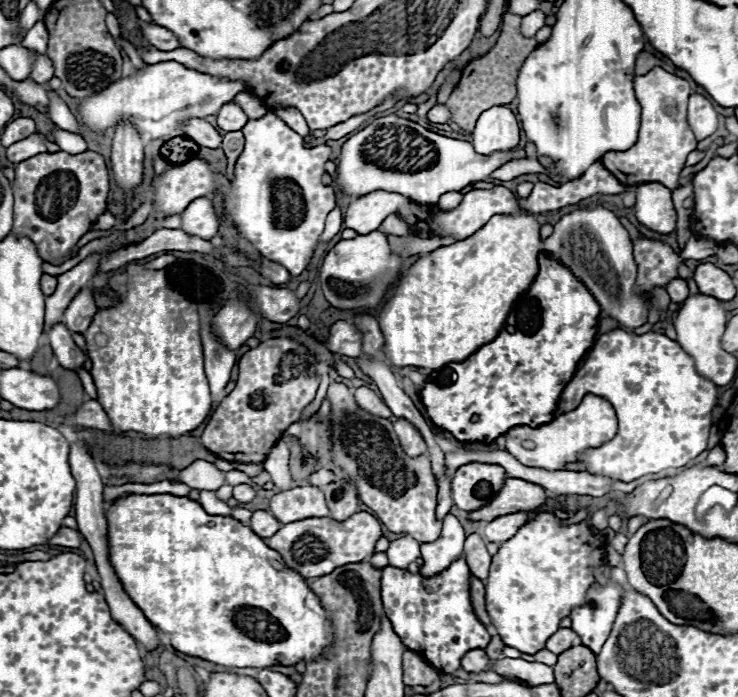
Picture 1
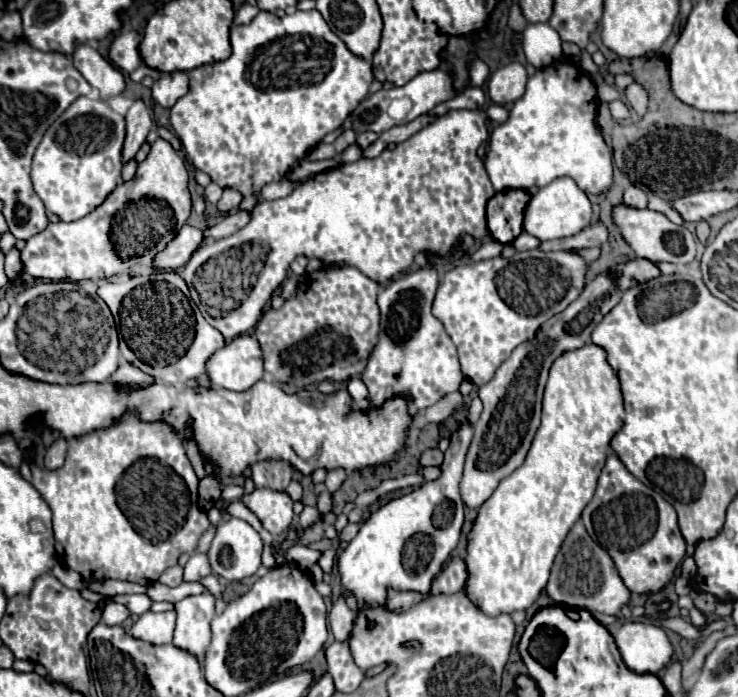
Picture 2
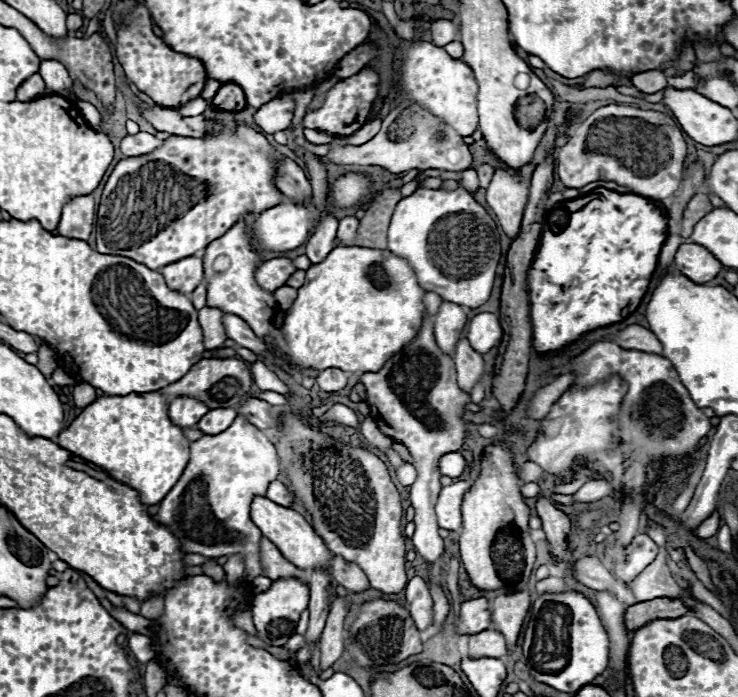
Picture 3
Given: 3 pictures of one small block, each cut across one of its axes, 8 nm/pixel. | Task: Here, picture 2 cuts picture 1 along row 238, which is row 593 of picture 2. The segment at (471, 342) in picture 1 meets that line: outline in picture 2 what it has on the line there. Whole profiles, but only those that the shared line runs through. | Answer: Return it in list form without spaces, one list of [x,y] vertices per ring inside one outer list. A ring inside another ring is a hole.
[[[588,342],[582,348],[564,352],[554,360],[544,390],[542,424],[536,432],[532,448],[524,464],[504,478],[494,494],[478,508],[478,516],[466,536],[464,562],[468,580],[464,584],[464,592],[486,616],[528,610],[538,600],[548,582],[554,556],[558,554],[568,530],[580,518],[584,506],[592,500],[596,480],[610,452],[610,440],[622,426],[622,416],[624,402],[620,382],[602,346]]]

